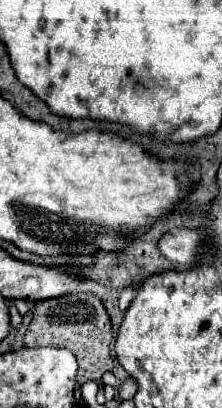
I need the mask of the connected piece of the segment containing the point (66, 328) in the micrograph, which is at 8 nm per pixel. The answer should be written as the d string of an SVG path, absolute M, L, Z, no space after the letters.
M72 293L50 301L40 301L32 323L24 333L24 347L64 347L70 349L78 361L78 383L100 381L106 371L114 369L110 345L114 341L112 321L104 303L94 293Z

